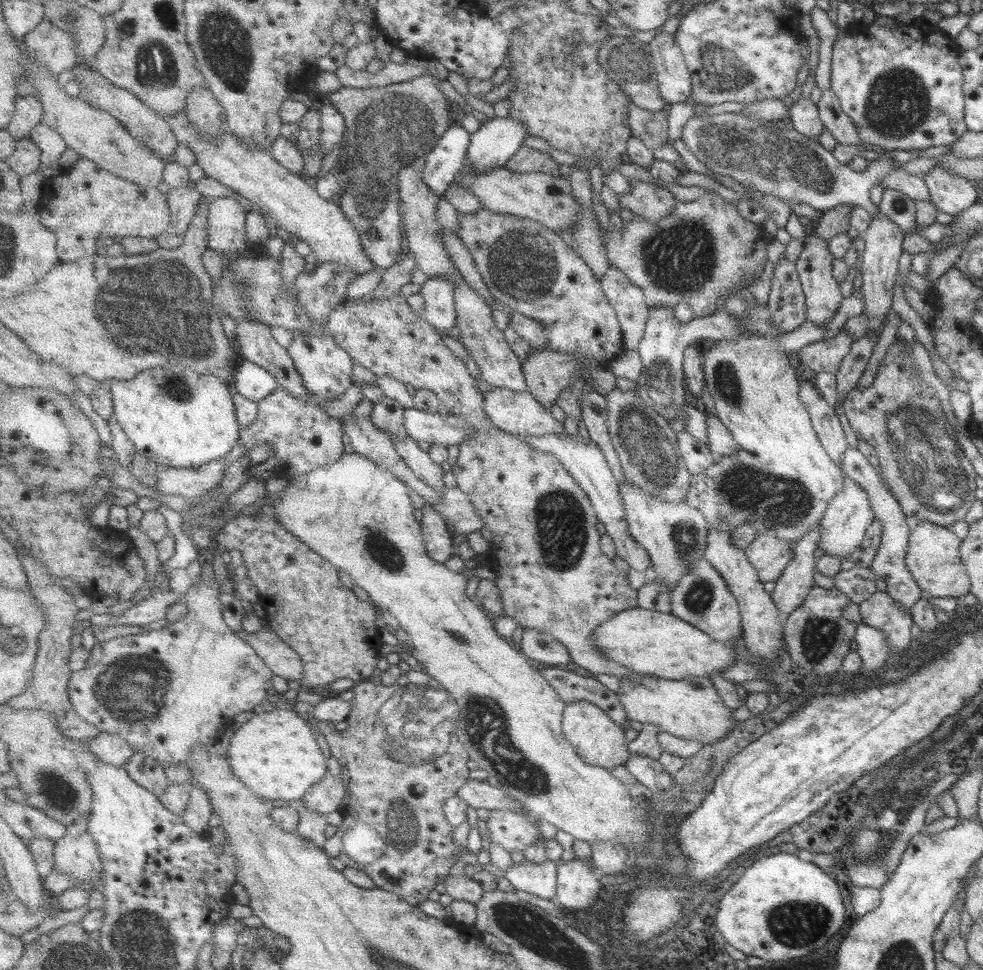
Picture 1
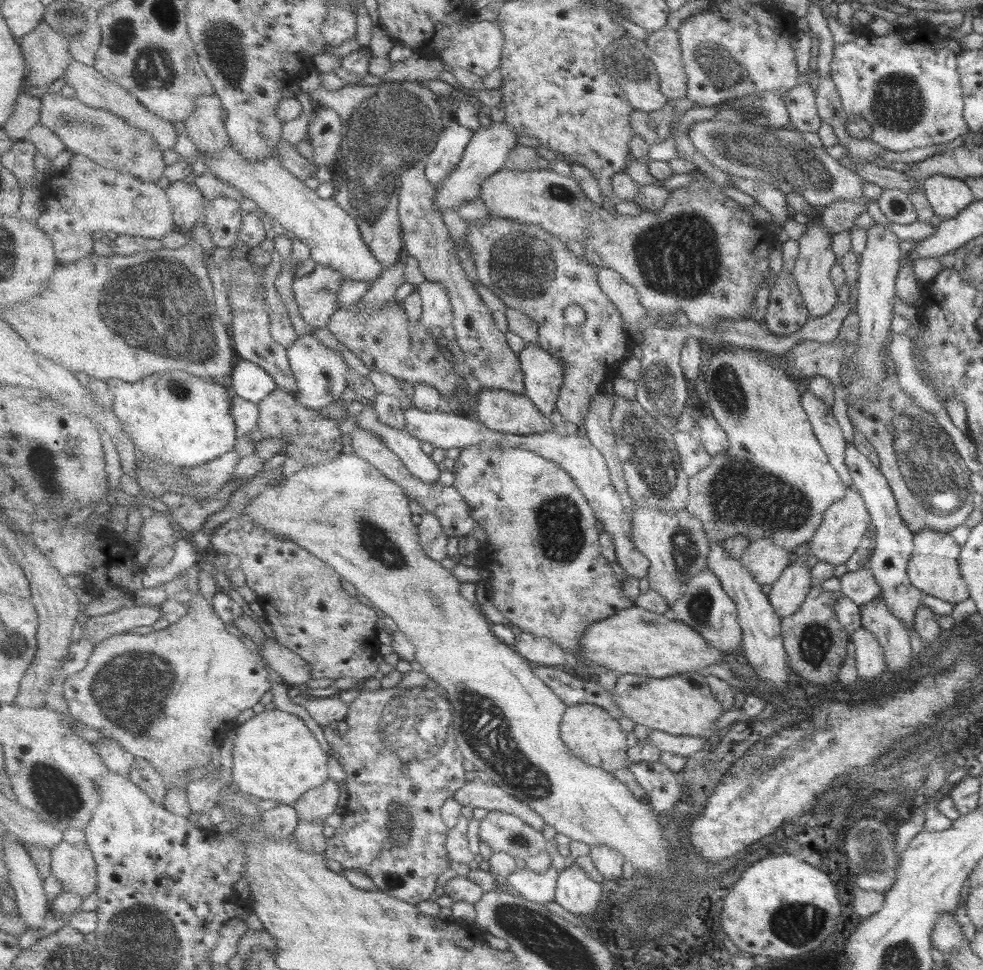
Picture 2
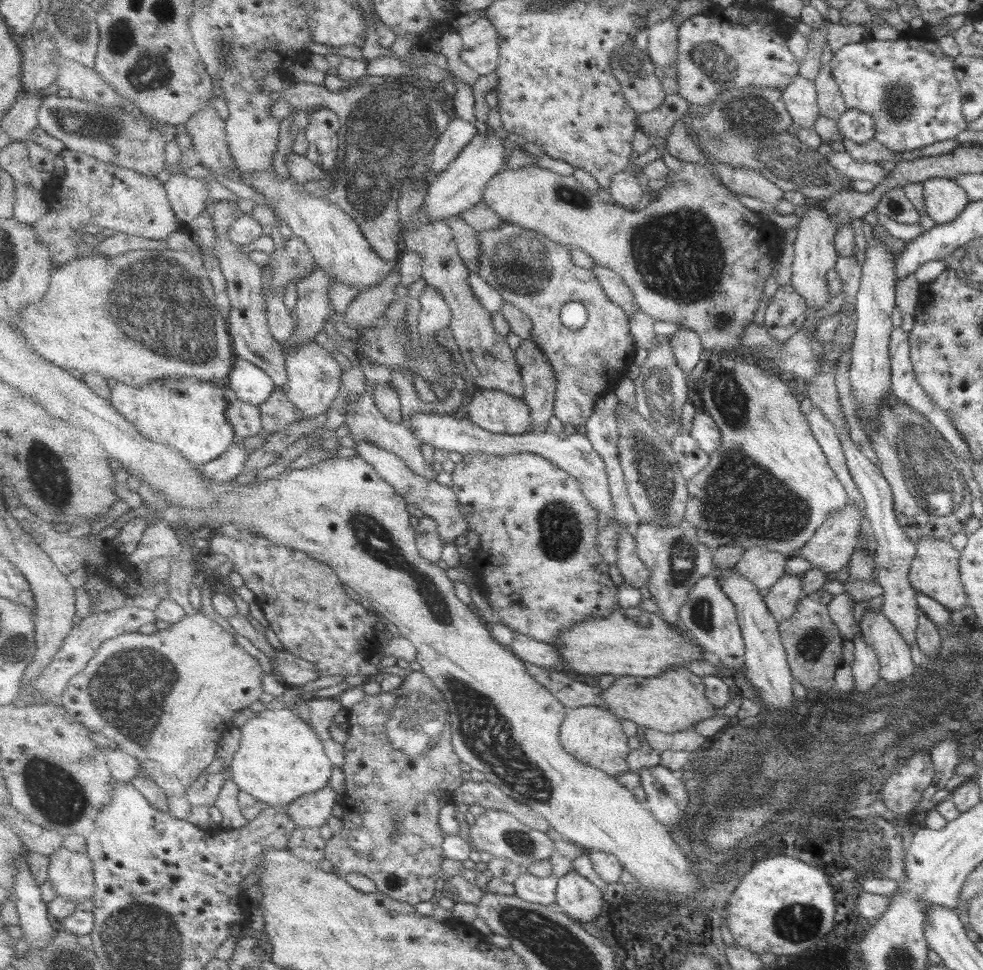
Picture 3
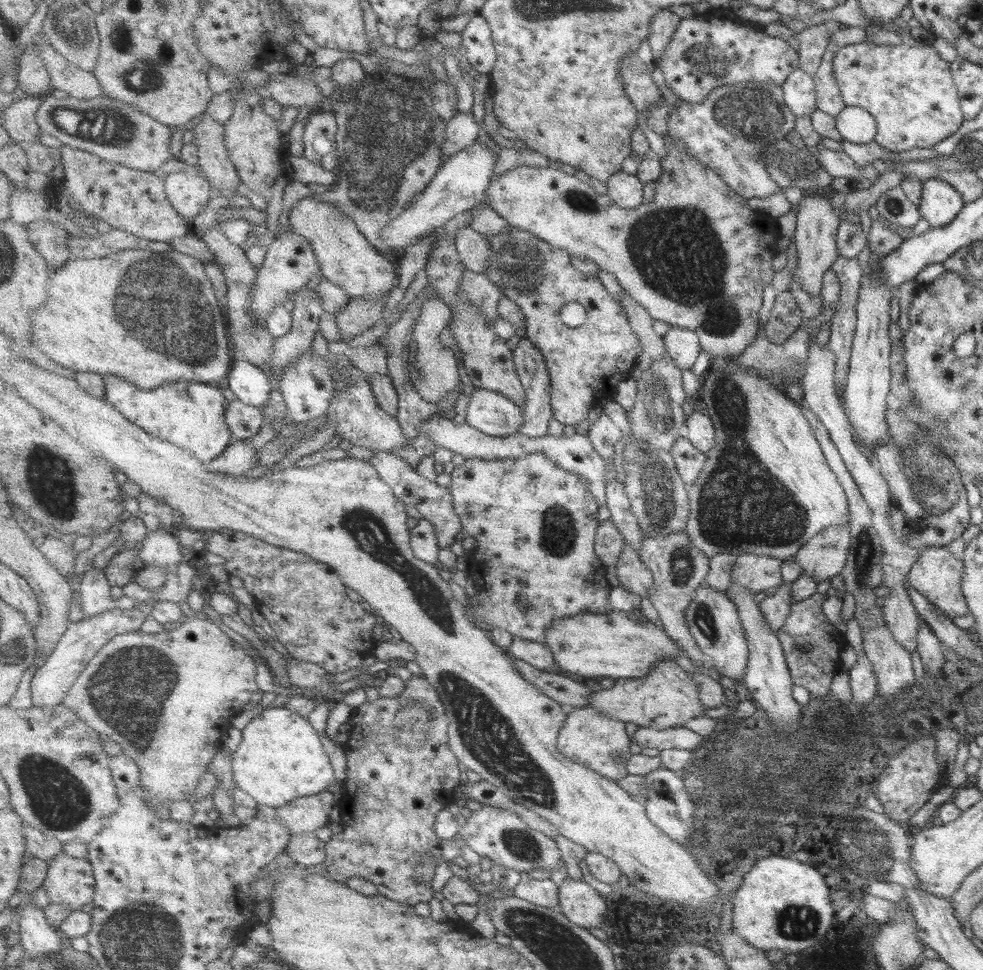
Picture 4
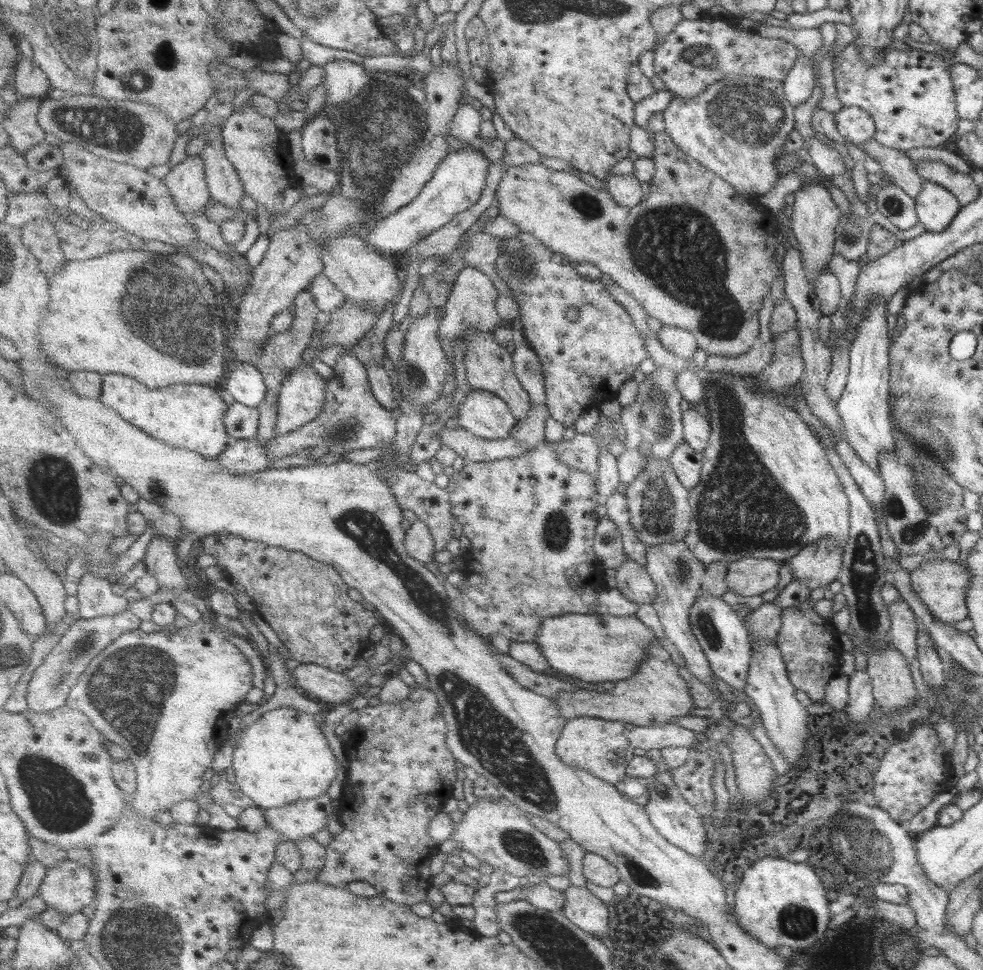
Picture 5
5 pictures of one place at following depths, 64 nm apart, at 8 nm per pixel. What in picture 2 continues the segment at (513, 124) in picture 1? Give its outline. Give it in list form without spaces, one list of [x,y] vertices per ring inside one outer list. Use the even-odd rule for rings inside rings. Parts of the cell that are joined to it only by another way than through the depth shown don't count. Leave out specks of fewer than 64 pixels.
[[[506,122],[503,124],[493,123],[476,131],[460,165],[449,175],[449,178],[446,178],[437,186],[439,196],[436,202],[440,204],[440,211],[444,213],[444,210],[448,210],[448,208],[458,210],[460,206],[468,204],[468,201],[464,200],[478,200],[478,198],[481,198],[485,183],[506,168],[512,152],[515,152],[516,147],[520,144],[520,136]]]

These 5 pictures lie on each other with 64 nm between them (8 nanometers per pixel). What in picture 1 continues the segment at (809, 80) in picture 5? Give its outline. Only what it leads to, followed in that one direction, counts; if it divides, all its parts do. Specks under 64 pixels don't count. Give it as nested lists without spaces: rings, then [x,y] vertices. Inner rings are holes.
[[[800,96],[790,106],[789,116],[792,128],[808,138],[820,136],[820,133],[825,129],[819,120],[817,106],[812,102],[811,98]]]

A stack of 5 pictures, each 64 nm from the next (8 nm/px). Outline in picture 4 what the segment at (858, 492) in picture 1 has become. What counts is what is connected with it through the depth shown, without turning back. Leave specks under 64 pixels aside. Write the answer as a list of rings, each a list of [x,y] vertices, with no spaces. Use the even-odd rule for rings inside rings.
[[[848,518],[844,527],[833,527],[810,538],[791,560],[802,568],[801,574],[810,574],[819,584],[841,574],[850,544]]]

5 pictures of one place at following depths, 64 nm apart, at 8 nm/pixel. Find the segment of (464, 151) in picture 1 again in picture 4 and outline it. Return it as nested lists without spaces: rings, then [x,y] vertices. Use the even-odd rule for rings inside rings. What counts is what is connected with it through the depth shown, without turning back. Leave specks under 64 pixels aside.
[[[459,112],[459,114],[446,127],[443,135],[442,149],[444,149],[444,162],[452,155],[472,146],[482,134],[482,127],[474,112]]]

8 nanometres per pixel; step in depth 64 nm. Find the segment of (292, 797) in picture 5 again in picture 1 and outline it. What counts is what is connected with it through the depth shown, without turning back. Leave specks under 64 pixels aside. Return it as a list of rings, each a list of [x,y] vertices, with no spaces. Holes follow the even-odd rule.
[[[274,708],[273,711],[258,711],[236,730],[229,754],[233,770],[244,778],[244,784],[250,790],[264,796],[264,800],[293,804],[303,800],[308,789],[328,777],[328,758],[316,740],[312,725],[296,710]]]

